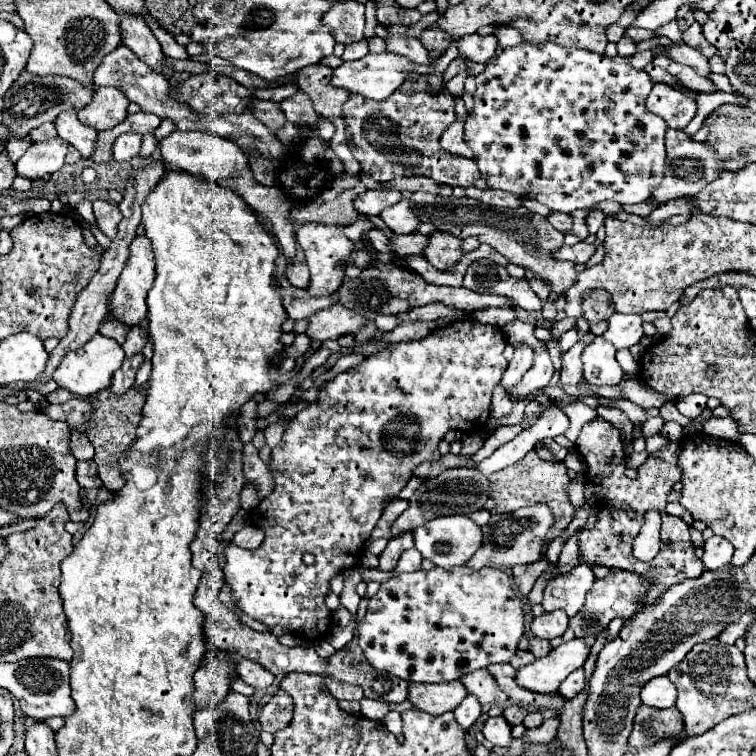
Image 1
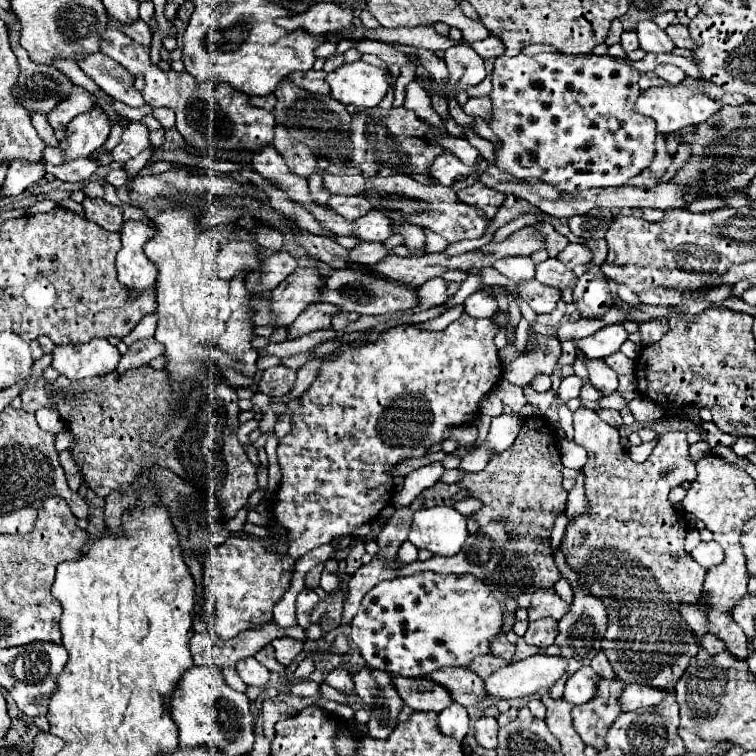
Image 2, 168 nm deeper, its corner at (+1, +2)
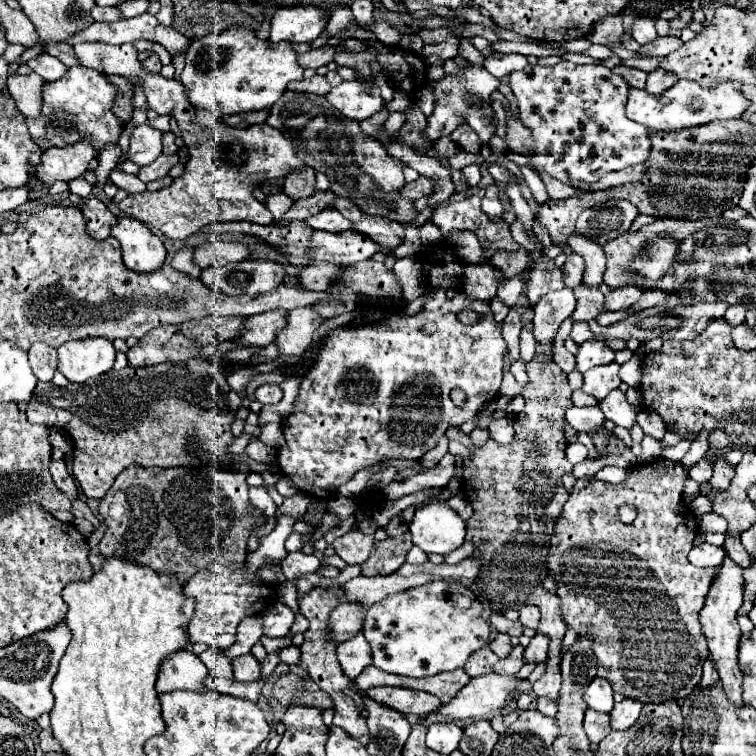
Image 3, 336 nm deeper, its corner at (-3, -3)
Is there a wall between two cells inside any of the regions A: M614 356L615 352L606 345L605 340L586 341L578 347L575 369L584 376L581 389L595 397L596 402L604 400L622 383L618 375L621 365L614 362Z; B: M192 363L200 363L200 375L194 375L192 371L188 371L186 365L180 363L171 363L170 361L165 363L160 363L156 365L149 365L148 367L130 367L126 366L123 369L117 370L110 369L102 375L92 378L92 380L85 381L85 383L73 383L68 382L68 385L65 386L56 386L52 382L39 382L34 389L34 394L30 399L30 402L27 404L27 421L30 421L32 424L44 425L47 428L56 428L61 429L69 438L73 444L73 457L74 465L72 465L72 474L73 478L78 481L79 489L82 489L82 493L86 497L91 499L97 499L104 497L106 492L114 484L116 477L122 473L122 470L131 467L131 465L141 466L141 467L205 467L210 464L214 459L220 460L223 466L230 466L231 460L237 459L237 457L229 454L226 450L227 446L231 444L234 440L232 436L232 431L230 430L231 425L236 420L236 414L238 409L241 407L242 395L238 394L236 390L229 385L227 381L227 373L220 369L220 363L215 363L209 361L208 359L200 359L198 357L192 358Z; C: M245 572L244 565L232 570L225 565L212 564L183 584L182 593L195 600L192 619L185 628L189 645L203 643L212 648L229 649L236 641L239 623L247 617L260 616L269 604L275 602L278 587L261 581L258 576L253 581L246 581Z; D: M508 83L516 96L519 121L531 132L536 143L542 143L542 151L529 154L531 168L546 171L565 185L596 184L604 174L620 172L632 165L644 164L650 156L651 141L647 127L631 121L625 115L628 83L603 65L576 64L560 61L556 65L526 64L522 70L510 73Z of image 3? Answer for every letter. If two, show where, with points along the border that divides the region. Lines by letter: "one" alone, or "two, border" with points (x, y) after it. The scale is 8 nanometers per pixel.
A: two, border (613, 362), (597, 365), (582, 373)
B: one
C: one
D: one

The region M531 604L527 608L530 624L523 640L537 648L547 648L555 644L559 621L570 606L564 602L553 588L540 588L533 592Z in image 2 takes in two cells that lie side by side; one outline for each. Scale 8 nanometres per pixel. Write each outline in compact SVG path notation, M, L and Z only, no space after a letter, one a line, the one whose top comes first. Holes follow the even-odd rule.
M540 588L533 592L531 604L527 608L530 621L541 620L546 617L560 621L568 612L570 606L564 602L553 588Z
M546 617L541 620L530 621L523 640L537 648L547 648L555 644L556 635L558 635L559 621Z

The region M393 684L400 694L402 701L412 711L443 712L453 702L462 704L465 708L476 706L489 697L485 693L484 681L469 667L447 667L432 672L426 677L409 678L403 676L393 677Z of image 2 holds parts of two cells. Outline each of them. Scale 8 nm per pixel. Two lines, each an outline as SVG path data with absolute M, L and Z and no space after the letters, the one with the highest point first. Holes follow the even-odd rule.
M447 667L428 674L425 678L434 680L448 689L453 702L465 708L476 706L489 697L485 693L484 681L469 667Z
M393 677L393 684L402 701L412 711L443 712L453 703L448 689L425 677Z

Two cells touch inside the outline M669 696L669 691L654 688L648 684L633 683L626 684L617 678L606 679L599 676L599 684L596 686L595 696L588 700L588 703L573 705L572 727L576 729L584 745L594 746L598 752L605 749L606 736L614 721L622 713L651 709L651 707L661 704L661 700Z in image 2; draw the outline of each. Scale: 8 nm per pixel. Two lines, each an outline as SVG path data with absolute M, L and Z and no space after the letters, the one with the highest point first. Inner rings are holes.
M599 676L595 696L588 703L573 705L572 727L584 745L594 746L598 752L605 749L608 730L623 713L620 695L626 685L617 678L608 680Z
M628 684L624 687L624 691L621 691L621 708L623 713L651 709L651 707L661 704L661 700L667 696L669 696L668 690L654 688L648 684Z

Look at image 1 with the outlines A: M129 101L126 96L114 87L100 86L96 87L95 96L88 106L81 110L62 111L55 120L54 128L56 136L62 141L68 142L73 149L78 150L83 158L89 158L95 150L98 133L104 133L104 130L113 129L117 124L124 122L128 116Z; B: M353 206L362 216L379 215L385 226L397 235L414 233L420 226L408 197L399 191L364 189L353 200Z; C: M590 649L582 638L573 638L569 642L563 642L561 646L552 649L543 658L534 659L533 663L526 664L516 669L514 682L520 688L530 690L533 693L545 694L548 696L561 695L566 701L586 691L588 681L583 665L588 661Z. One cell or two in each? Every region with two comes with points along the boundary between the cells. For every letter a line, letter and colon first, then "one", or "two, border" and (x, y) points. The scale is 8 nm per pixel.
A: two, border (78, 111), (78, 119), (97, 133)
B: two, border (404, 196), (391, 205), (378, 214)
C: two, border (582, 667), (574, 669), (562, 681), (557, 689), (558, 694)

